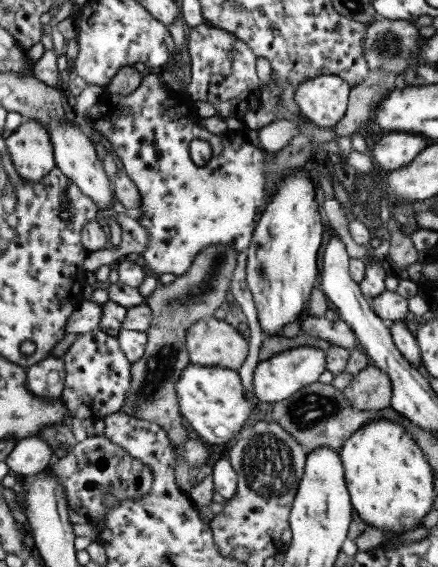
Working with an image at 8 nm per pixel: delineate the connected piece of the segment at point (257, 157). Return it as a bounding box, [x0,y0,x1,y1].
[84,73,299,277]

